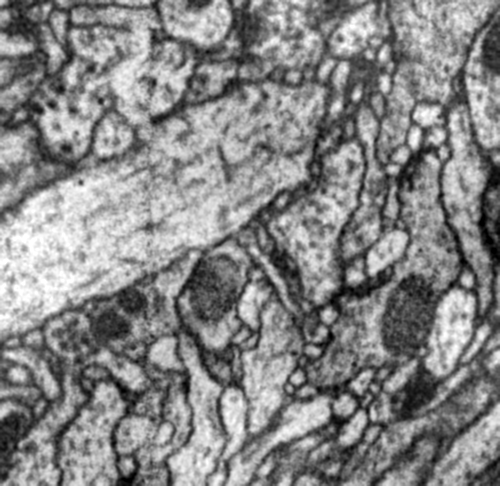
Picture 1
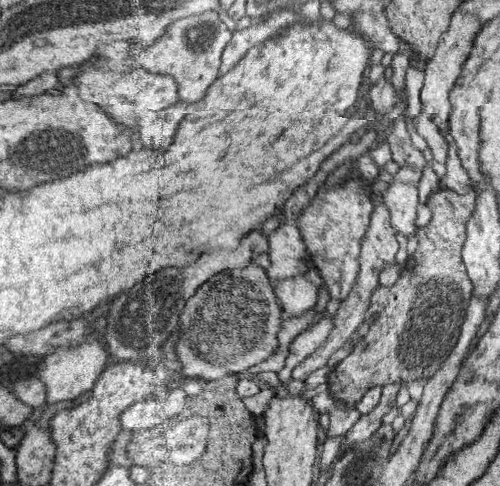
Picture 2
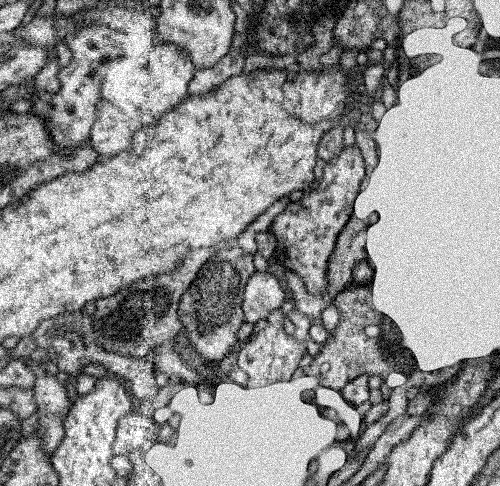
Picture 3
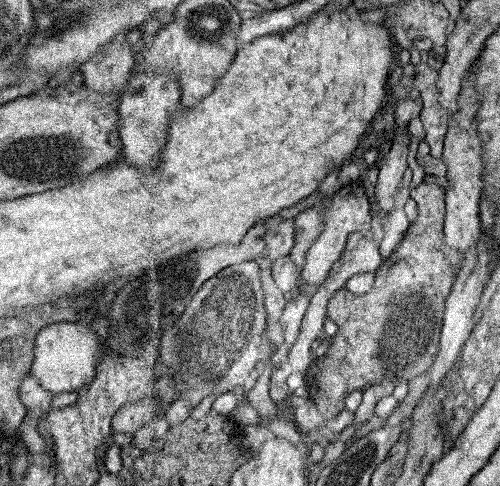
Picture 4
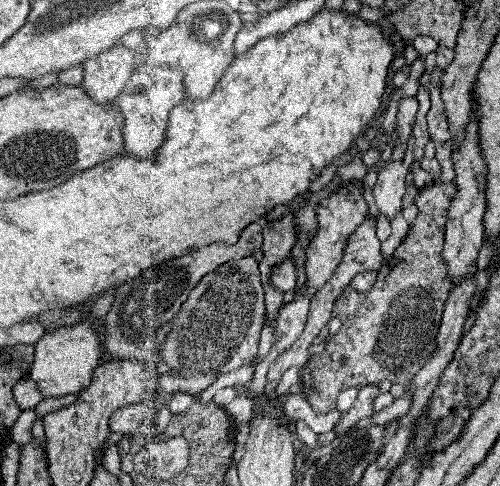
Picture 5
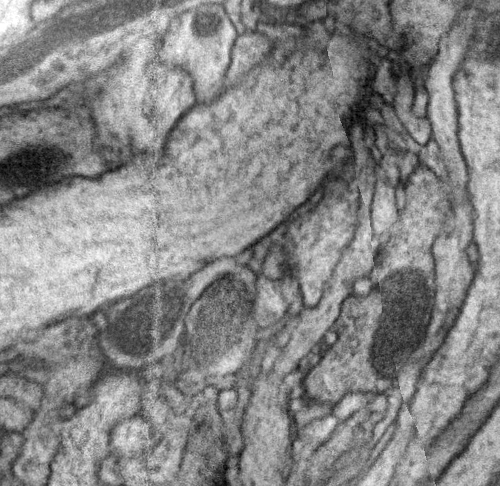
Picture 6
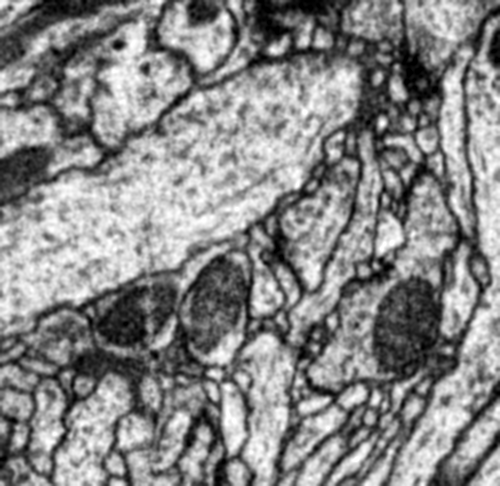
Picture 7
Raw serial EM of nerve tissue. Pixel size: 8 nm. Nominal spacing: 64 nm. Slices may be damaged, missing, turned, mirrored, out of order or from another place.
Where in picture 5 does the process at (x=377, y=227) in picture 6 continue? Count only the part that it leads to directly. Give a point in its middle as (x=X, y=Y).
(x=391, y=186)

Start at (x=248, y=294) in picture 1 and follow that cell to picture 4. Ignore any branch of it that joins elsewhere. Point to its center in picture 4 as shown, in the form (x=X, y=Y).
(x=285, y=274)

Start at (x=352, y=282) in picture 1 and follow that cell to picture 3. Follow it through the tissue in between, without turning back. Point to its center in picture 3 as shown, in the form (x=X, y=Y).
(x=363, y=274)

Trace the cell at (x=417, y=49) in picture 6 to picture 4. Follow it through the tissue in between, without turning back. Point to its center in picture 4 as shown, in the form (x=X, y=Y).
(x=413, y=17)

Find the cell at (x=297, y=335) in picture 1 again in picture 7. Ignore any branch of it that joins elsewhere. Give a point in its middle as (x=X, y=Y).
(x=271, y=366)

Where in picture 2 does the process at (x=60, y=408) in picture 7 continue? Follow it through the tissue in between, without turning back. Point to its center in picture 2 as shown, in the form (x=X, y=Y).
(x=36, y=451)

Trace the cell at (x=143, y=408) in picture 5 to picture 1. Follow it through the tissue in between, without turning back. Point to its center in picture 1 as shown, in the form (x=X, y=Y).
(x=134, y=432)

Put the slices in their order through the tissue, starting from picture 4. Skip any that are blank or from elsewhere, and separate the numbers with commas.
4, 5, 2, 6, 7, 3, 1

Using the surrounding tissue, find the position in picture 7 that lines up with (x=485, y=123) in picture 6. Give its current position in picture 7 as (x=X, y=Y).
(x=494, y=131)

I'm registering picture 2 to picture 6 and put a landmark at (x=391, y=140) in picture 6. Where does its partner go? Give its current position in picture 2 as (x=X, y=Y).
(x=406, y=155)

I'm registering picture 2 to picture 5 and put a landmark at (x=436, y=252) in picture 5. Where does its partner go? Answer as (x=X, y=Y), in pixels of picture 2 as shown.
(x=459, y=249)

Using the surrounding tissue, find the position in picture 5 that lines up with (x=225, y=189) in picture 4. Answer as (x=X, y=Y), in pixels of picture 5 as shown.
(x=222, y=185)

